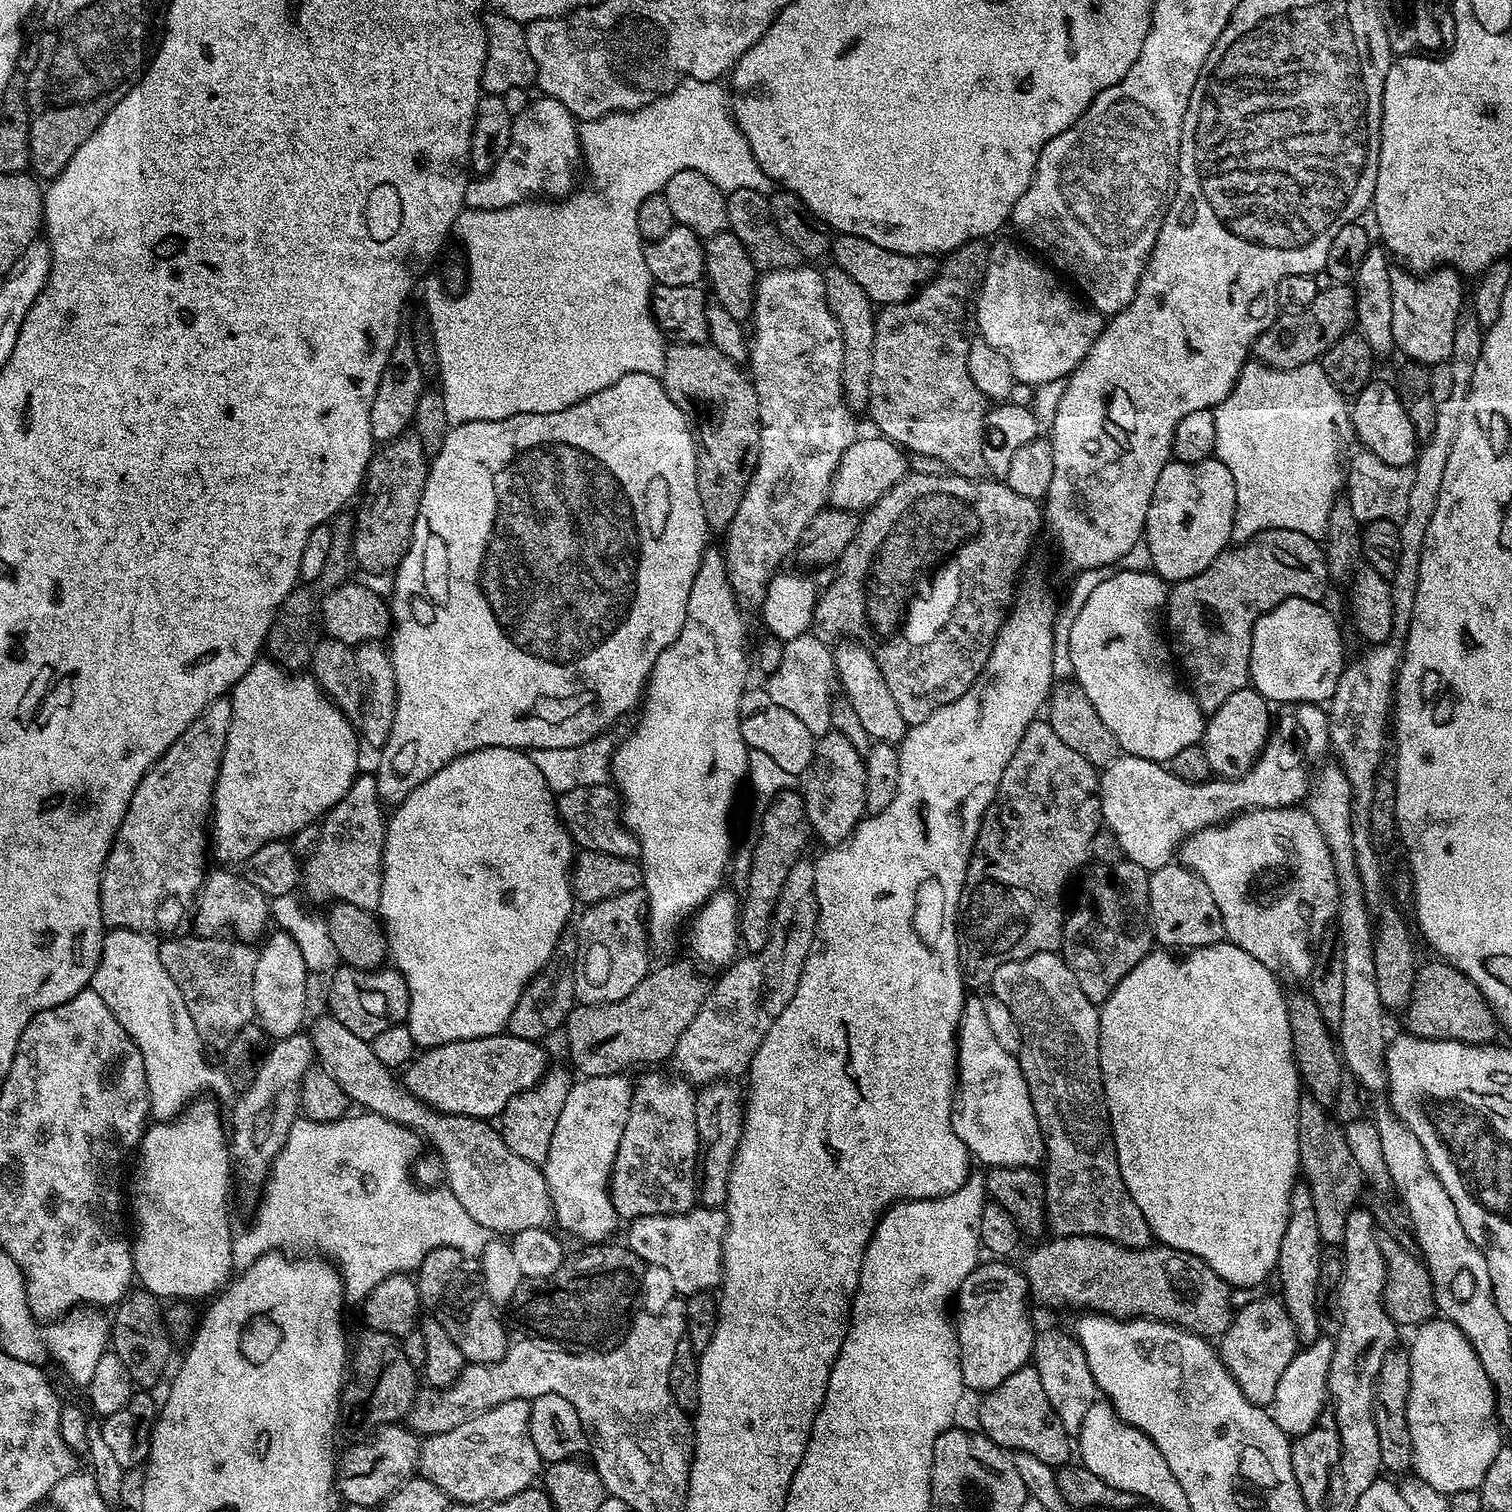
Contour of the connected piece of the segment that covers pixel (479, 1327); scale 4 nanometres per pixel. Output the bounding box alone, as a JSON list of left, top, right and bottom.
[416,1247,510,1364]

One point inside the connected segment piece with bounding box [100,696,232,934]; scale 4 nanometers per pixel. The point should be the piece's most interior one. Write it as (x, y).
(155, 870)

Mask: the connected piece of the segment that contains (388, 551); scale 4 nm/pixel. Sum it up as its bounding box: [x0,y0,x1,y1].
[353,434,429,573]

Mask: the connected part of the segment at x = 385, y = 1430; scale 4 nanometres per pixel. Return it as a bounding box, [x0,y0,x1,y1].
[334,1422,422,1510]

